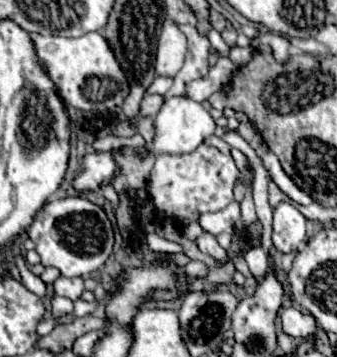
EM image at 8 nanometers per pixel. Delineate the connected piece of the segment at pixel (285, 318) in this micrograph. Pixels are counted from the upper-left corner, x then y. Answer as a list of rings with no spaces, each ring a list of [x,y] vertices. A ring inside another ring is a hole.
[[[285,307],[279,315],[281,329],[283,333],[295,337],[295,339],[305,339],[315,333],[315,319],[307,311],[301,311],[297,307]]]

